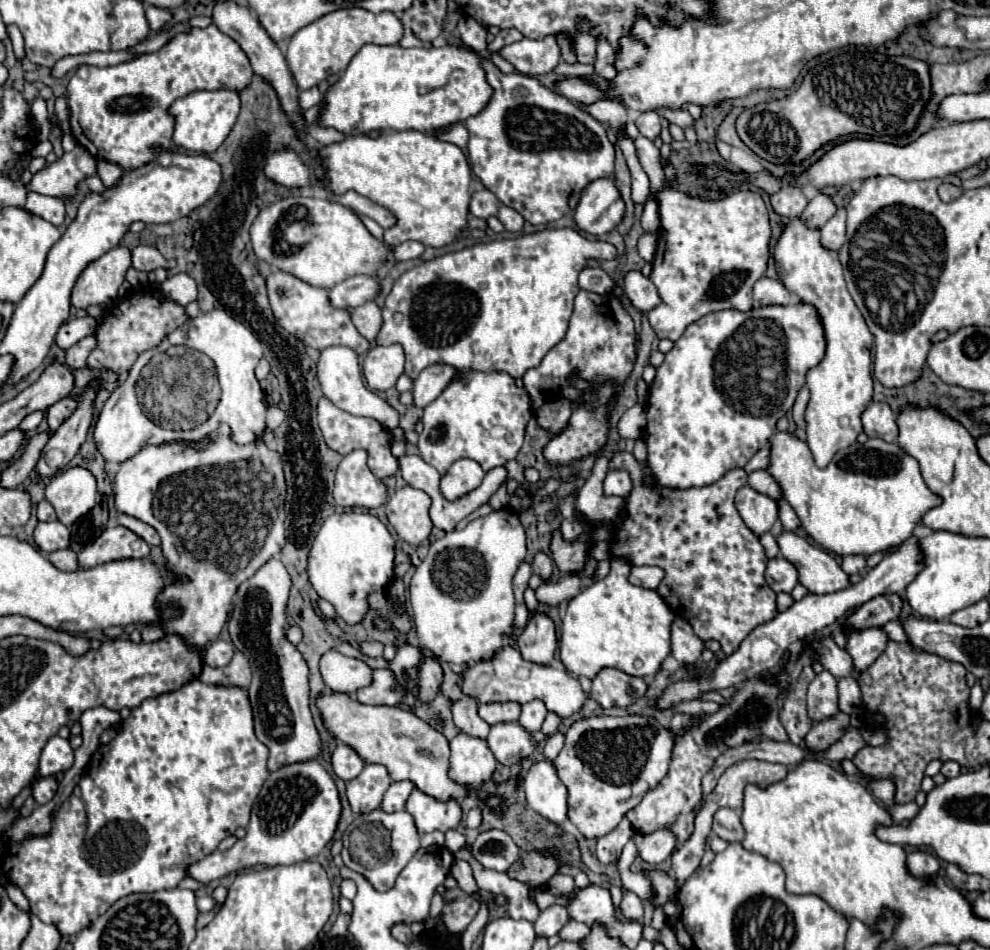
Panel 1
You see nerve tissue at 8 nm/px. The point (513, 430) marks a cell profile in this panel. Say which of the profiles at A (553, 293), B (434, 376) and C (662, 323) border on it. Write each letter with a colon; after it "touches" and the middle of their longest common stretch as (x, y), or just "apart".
A: touches (490, 371)
B: touches (442, 390)
C: apart

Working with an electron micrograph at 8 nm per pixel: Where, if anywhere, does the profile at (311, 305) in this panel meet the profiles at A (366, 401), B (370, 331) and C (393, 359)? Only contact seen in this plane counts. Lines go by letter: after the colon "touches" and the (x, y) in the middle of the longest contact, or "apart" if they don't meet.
A: touches (344, 346)
B: touches (357, 329)
C: touches (367, 351)

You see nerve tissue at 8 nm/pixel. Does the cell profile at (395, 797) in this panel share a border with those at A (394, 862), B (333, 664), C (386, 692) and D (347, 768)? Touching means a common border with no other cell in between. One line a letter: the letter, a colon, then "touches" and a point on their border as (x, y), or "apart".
A: touches (390, 812)
B: apart
C: apart
D: apart

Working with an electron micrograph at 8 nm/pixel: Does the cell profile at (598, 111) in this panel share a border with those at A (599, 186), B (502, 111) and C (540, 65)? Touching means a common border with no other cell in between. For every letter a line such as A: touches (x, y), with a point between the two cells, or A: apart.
A: apart
B: touches (592, 116)
C: apart

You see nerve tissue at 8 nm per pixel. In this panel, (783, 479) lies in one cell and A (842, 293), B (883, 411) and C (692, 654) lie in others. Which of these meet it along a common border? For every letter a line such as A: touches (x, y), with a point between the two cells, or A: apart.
A: touches (830, 460)
B: touches (882, 439)
C: apart

